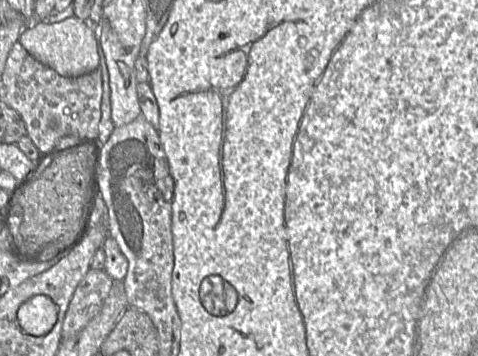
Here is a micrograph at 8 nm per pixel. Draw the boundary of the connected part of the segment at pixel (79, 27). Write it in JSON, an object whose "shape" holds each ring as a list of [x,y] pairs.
{"shape":[[[74,16],[53,24],[34,23],[21,32],[18,42],[33,58],[63,77],[78,77],[99,67],[99,45],[94,29],[91,24]]]}

